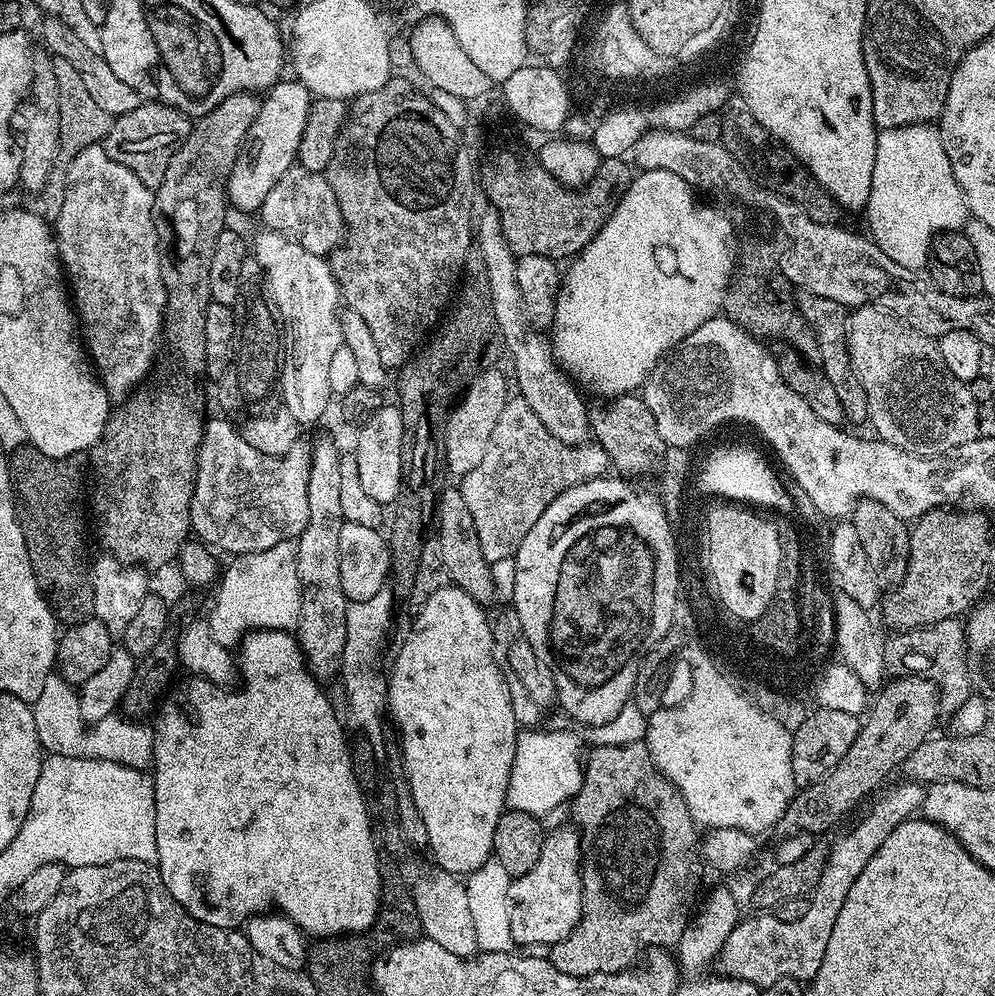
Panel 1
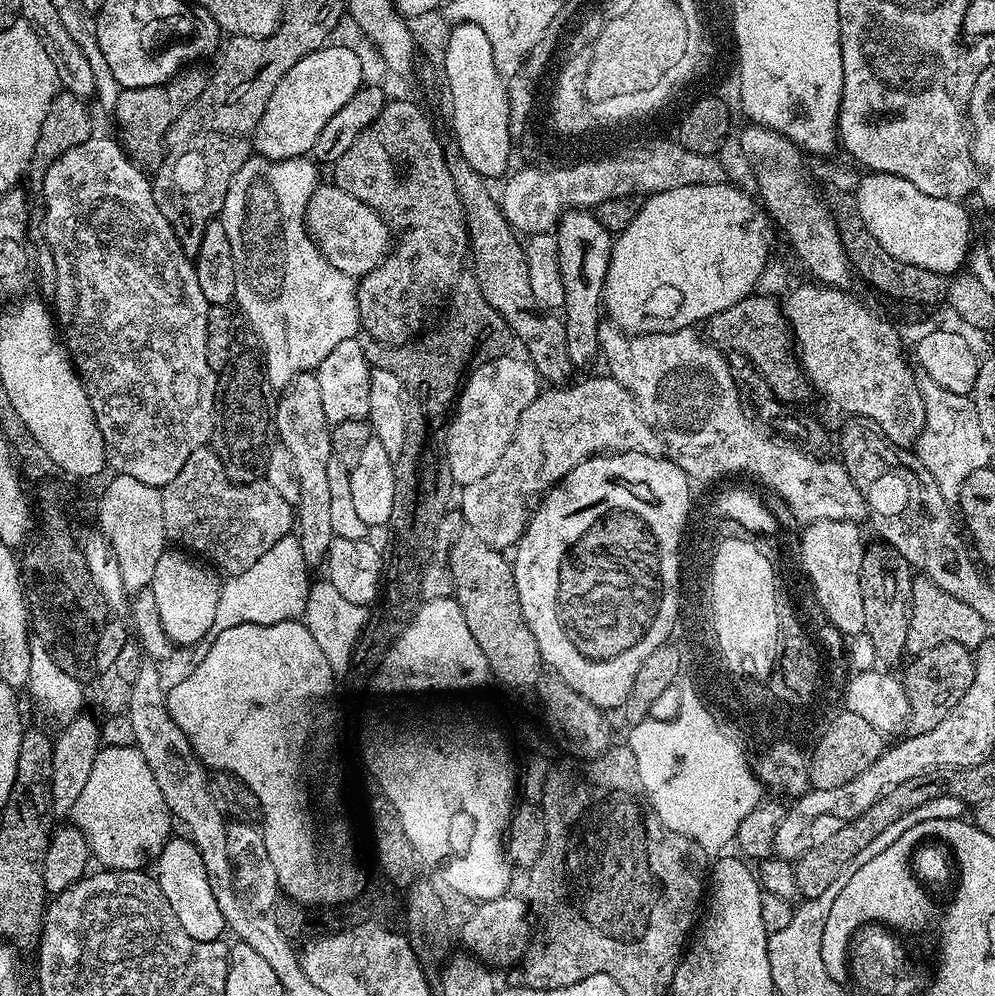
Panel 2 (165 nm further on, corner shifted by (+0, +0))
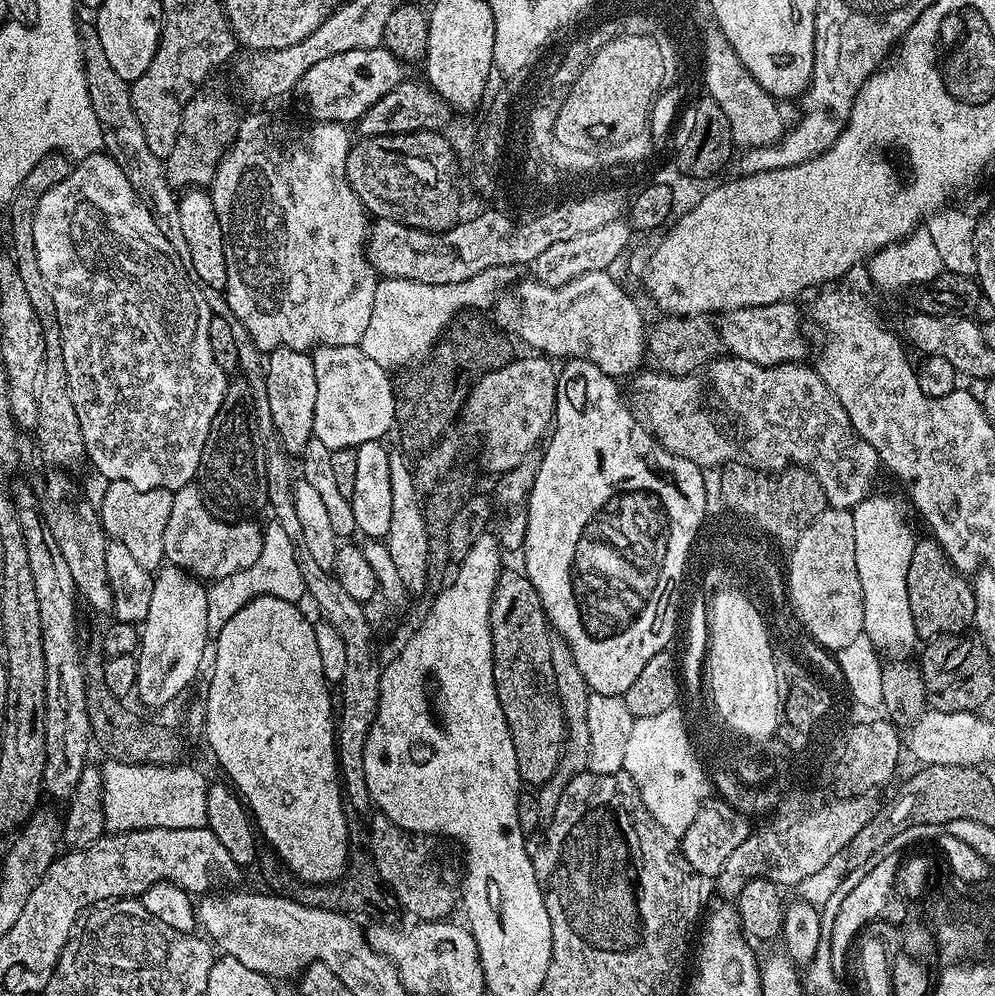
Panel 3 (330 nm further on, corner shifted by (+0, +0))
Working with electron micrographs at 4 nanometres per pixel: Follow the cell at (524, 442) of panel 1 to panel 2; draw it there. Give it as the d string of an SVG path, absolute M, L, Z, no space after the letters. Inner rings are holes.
M603 375L581 384L569 383L541 391L534 402L522 410L514 438L510 446L506 446L506 454L502 454L498 466L494 466L486 478L463 485L461 492L464 493L460 496L463 523L472 528L486 546L508 550L519 544L540 501L583 460L613 452L662 454L665 442L636 407L632 391L612 375Z

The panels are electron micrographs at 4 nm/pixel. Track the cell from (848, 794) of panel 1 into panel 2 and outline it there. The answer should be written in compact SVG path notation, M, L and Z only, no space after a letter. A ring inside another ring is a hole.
M947 640L933 648L925 648L911 657L912 665L908 673L902 676L904 692L910 701L910 728L913 733L934 730L958 701L962 694L970 690L970 682L974 682L974 666L976 657L967 643L958 640Z

